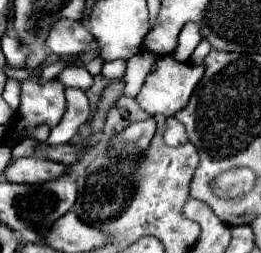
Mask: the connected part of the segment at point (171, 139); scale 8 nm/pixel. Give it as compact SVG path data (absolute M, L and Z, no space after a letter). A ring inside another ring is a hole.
M173 117L167 119L167 127L165 127L165 133L163 133L163 139L167 145L183 145L187 143L187 135L185 135L185 129L181 125L175 123Z

